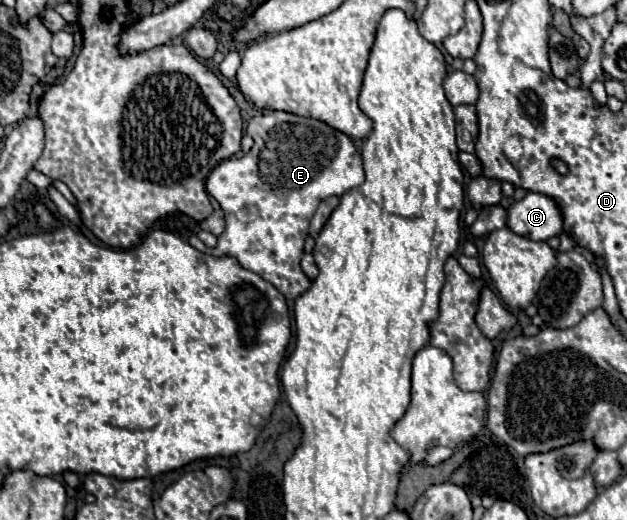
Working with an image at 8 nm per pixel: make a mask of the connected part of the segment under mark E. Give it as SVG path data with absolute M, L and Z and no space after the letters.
M272 111L254 115L246 123L246 133L254 139L254 147L242 157L224 159L206 179L206 191L220 203L224 209L226 229L218 237L216 247L206 247L200 239L188 239L192 247L208 255L232 255L240 261L244 269L258 273L264 281L272 283L286 299L294 301L300 297L312 281L300 269L300 259L304 255L304 239L308 235L310 219L318 207L318 203L326 197L342 197L346 191L364 183L362 157L352 145L350 137L328 127L316 119L304 119L294 113Z

